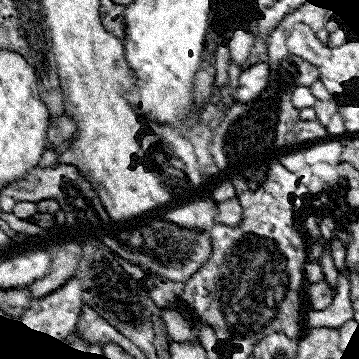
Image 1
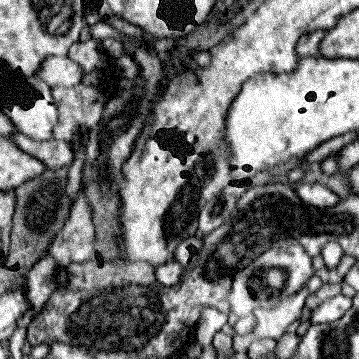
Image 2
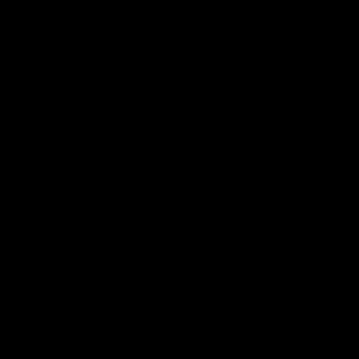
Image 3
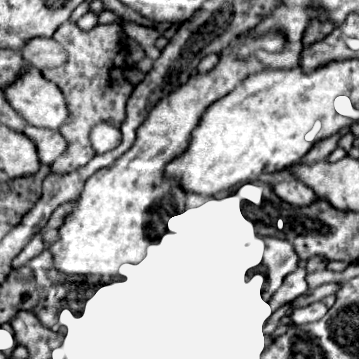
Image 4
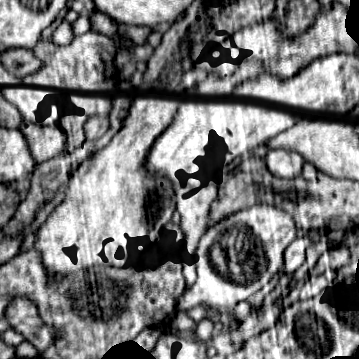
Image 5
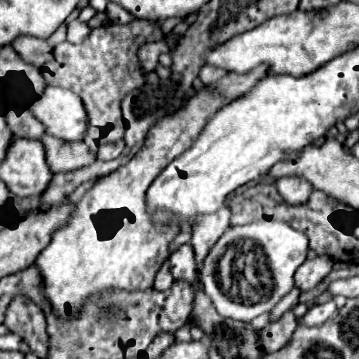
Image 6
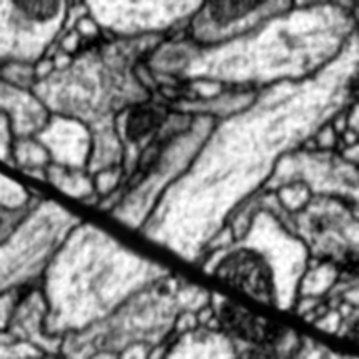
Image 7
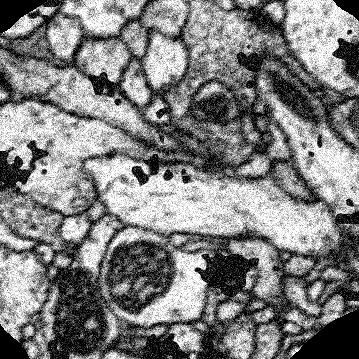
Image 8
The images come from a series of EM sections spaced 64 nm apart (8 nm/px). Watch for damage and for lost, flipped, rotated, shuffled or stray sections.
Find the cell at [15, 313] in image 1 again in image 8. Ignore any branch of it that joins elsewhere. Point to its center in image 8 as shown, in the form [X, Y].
[134, 37]

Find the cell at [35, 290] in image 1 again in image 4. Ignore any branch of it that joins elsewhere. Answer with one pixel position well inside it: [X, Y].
[49, 145]

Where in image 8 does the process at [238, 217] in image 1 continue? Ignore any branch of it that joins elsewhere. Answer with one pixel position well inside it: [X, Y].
[74, 230]

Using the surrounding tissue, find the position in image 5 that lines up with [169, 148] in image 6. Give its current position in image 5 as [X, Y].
[155, 122]

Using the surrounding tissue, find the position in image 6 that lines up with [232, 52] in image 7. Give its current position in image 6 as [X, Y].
[239, 43]

